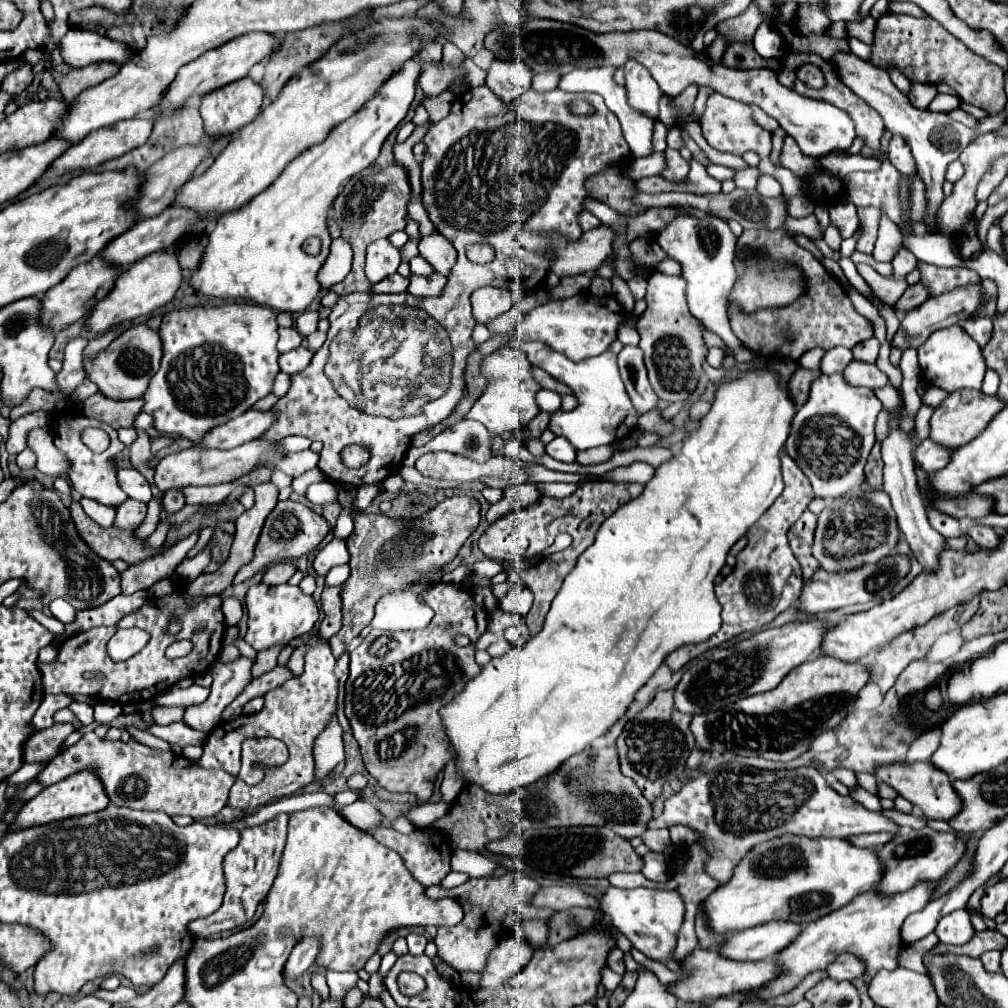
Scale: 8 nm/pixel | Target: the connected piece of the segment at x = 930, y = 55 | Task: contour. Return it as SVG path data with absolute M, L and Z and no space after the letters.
M897 13L881 15L877 19L869 63L883 69L895 67L917 83L945 83L953 87L963 101L985 109L989 115L1001 113L1005 109L1003 69L969 51L959 39L949 39L949 33L939 23L927 23L927 19L915 19L911 15Z

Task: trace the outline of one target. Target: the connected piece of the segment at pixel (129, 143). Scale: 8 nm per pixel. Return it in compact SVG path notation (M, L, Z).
M129 119L129 121L121 121L117 125L111 127L103 127L93 131L91 135L87 135L81 143L71 145L61 157L57 157L49 169L53 169L59 175L65 175L69 171L79 171L79 169L95 169L101 163L109 161L109 159L117 159L125 153L129 153L131 149L139 147L141 143L145 143L145 139L149 139L149 131L153 127L153 121L147 119Z

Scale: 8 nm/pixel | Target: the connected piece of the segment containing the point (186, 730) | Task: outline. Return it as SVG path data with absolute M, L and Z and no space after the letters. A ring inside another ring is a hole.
M183 721L179 723L169 723L169 725L151 725L147 729L147 733L165 739L171 745L177 747L187 747L187 745L203 745L205 741L205 733L195 731L191 727L187 727Z

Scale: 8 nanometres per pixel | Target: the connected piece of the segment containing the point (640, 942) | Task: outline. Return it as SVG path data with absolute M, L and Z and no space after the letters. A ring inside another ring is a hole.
M609 885L601 897L601 909L613 921L613 925L633 943L633 947L643 951L647 957L665 963L671 971L679 969L677 961L671 959L677 931L681 927L683 911L685 911L683 897L677 891L647 889L647 887L621 889L621 887Z

